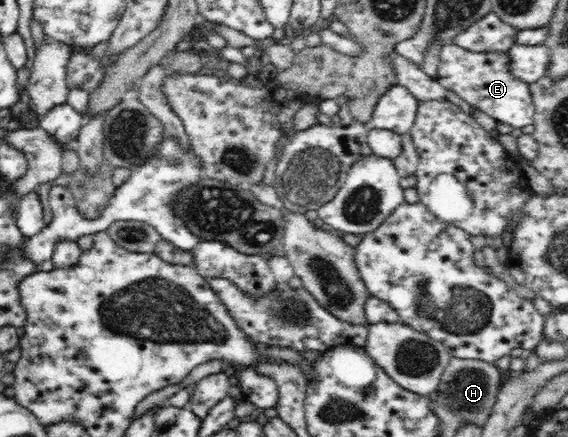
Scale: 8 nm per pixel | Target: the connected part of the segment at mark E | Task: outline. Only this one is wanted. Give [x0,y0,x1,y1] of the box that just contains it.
[436,44,535,129]

